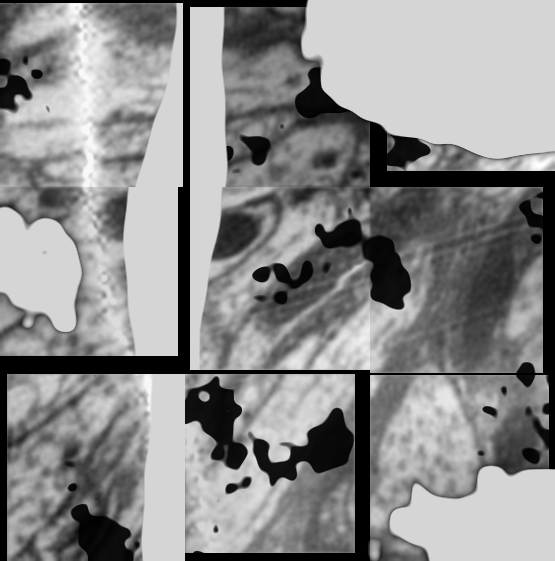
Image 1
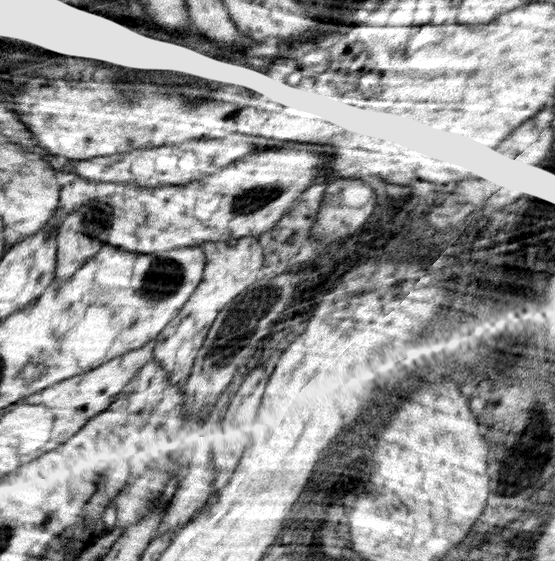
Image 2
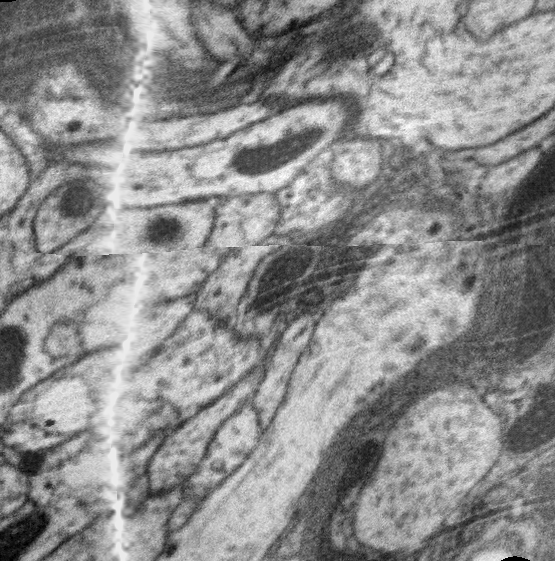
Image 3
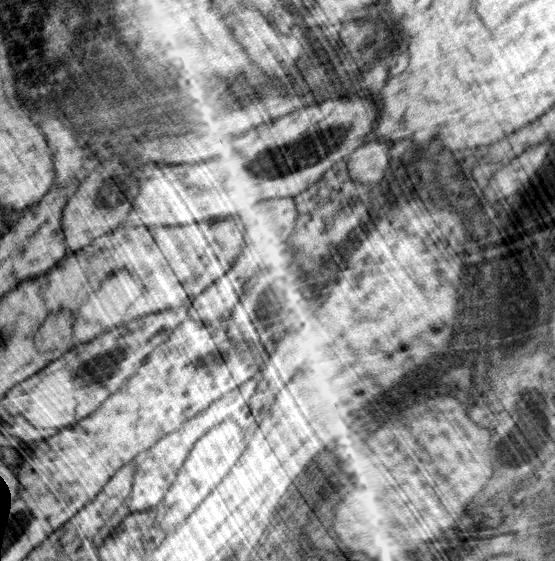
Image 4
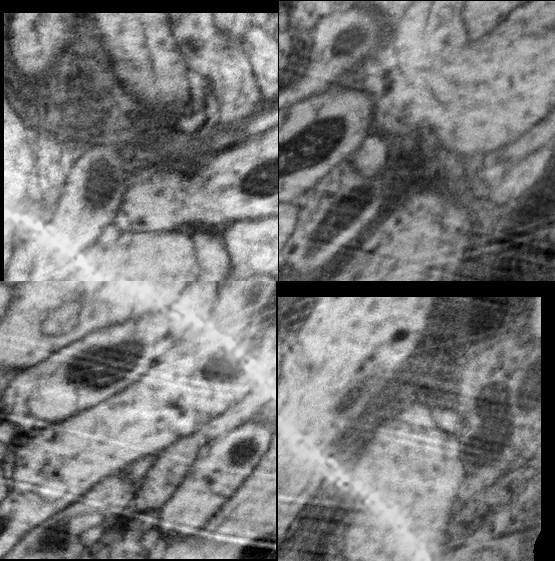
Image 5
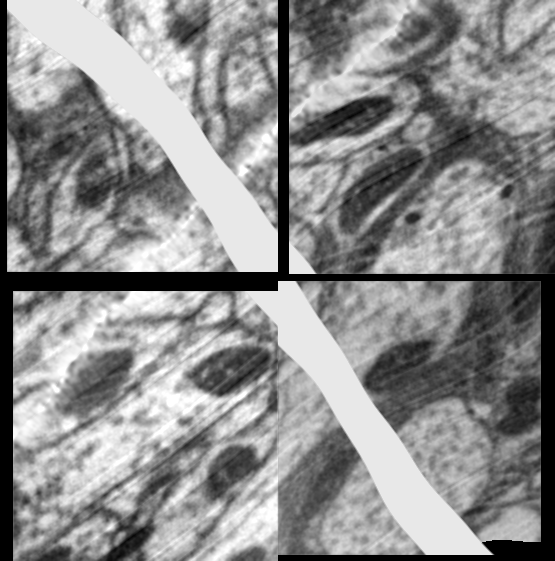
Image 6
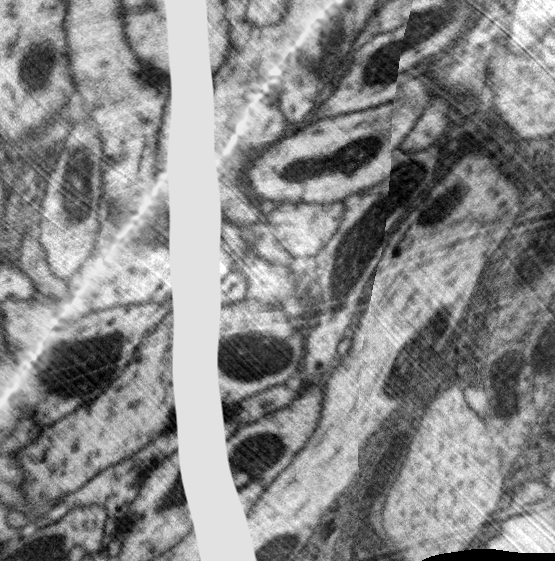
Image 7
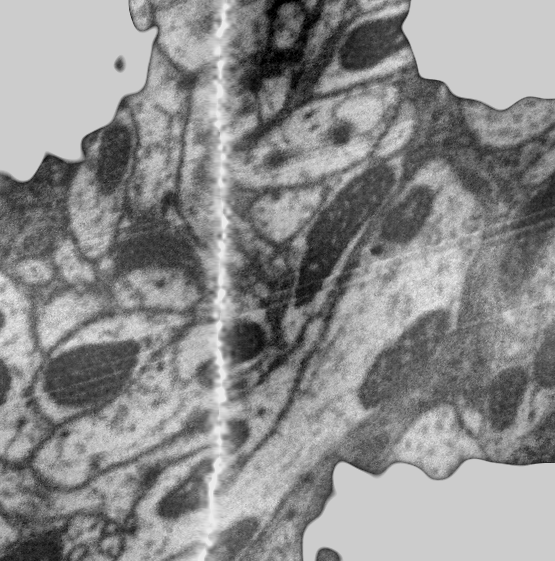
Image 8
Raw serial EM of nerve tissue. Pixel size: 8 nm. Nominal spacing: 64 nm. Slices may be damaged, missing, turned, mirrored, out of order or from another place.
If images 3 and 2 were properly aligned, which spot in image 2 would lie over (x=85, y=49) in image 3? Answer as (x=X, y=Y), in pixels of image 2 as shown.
(x=87, y=66)

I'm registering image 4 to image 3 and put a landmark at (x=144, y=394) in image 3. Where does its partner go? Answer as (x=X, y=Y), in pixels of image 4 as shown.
(x=130, y=405)

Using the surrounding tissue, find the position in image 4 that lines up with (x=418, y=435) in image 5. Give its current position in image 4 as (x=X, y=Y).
(x=445, y=429)

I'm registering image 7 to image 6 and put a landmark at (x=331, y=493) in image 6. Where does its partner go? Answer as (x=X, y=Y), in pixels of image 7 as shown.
(x=390, y=476)

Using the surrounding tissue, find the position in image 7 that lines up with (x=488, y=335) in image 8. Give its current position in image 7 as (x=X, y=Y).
(x=491, y=321)

